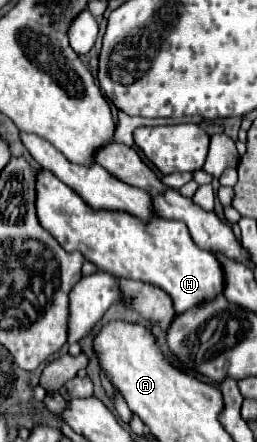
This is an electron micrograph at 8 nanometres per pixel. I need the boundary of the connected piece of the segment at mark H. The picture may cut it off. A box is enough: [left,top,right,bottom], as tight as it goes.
[36,170,224,314]

